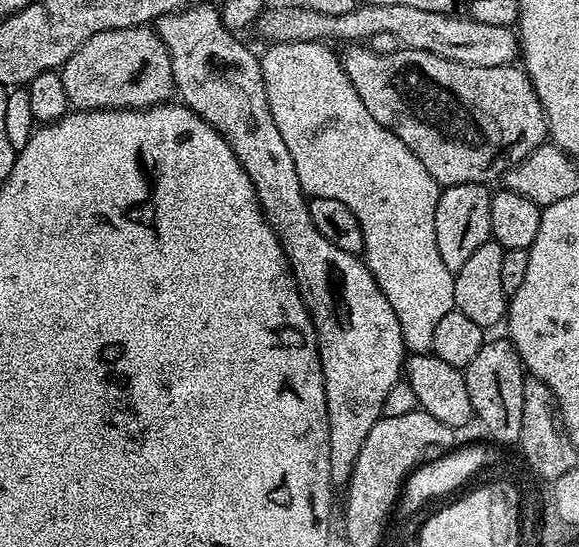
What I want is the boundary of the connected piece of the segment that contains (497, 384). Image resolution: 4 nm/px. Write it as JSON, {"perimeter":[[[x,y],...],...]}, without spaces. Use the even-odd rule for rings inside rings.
{"perimeter":[[[505,336],[490,337],[479,348],[475,360],[465,366],[463,373],[471,396],[471,408],[484,433],[497,442],[518,443],[523,428],[523,388],[527,371],[512,342]]]}

